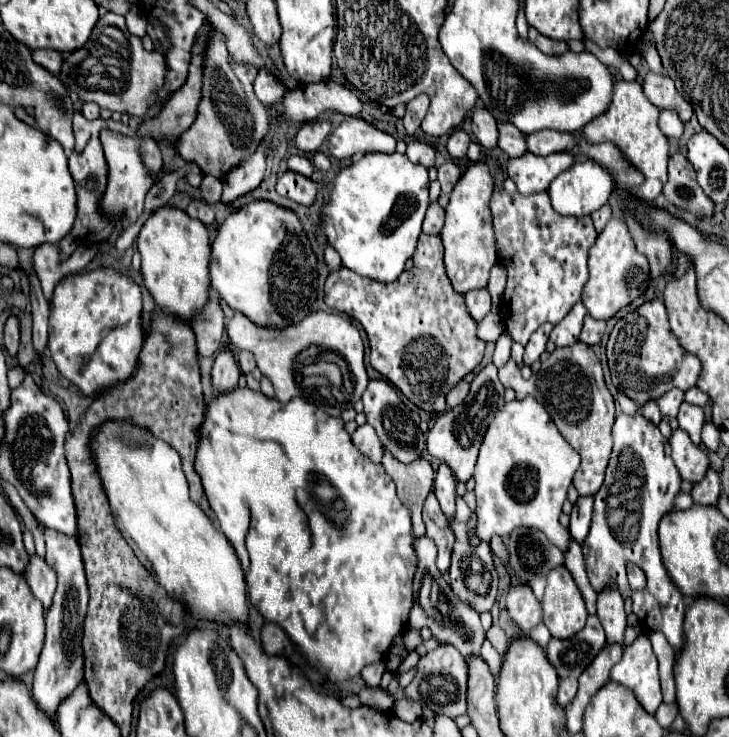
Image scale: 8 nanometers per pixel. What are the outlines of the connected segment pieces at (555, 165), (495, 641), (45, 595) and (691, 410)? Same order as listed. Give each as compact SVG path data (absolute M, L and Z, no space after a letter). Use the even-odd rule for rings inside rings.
M526 151L520 157L508 159L506 173L516 183L522 195L534 195L546 191L552 179L564 173L566 169L570 169L572 163L574 163L574 155L568 151L552 153L548 157L540 157Z
M492 625L488 631L486 631L486 637L488 641L494 645L494 649L504 655L506 653L506 647L508 647L508 635L498 627L498 625Z
M32 555L26 565L24 577L32 593L44 603L44 609L48 609L48 603L52 601L56 589L56 571L52 571L52 567L48 567L48 563L42 557Z
M684 403L680 407L680 413L678 413L678 423L680 423L680 429L684 429L690 435L692 443L700 445L700 431L702 431L702 425L704 425L704 411L702 411L702 407Z

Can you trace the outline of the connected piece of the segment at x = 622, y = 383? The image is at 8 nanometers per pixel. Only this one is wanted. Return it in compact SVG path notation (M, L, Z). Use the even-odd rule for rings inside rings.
M654 299L644 305L650 307L638 307L634 313L628 313L614 325L606 345L608 363L612 363L610 373L612 379L616 379L616 389L638 405L658 399L672 387L688 391L690 387L696 387L696 381L702 373L700 361L694 355L686 353L678 339L670 333L664 303Z

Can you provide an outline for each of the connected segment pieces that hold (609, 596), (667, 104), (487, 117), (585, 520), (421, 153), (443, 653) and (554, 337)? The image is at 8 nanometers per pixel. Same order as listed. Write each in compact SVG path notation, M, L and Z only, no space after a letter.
M616 583L598 591L598 619L602 623L608 644L623 644L627 627L624 599Z
M648 73L644 77L644 95L658 109L676 109L676 113L684 123L688 123L690 117L694 115L692 105L676 91L672 79L668 79L666 75Z
M478 107L472 113L472 133L476 135L478 143L492 149L496 147L498 139L498 129L496 129L496 119L486 107Z
M578 497L578 501L572 507L570 513L570 535L578 541L584 543L586 535L588 535L588 527L590 527L590 519L592 519L592 497Z
M410 141L408 143L408 151L406 151L408 159L412 163L418 163L426 169L430 169L434 165L434 157L436 157L436 151L434 147L430 147L428 143L422 143L422 141Z
M440 645L438 649L420 657L416 665L416 675L412 683L404 689L404 697L440 715L448 715L448 717L464 715L466 713L466 667L464 663L466 661L456 647Z
M576 303L576 307L572 307L570 315L566 315L558 325L554 325L554 329L550 333L550 341L556 347L572 347L572 343L576 343L580 337L586 313L588 313L586 307L582 303Z

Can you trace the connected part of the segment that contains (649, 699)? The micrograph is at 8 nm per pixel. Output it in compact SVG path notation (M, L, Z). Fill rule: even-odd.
M642 631L634 639L634 643L624 649L624 655L620 663L616 663L616 667L612 669L610 677L616 683L632 689L644 709L654 715L654 711L662 703L662 691L658 677L658 659L652 651L652 643L646 631Z

